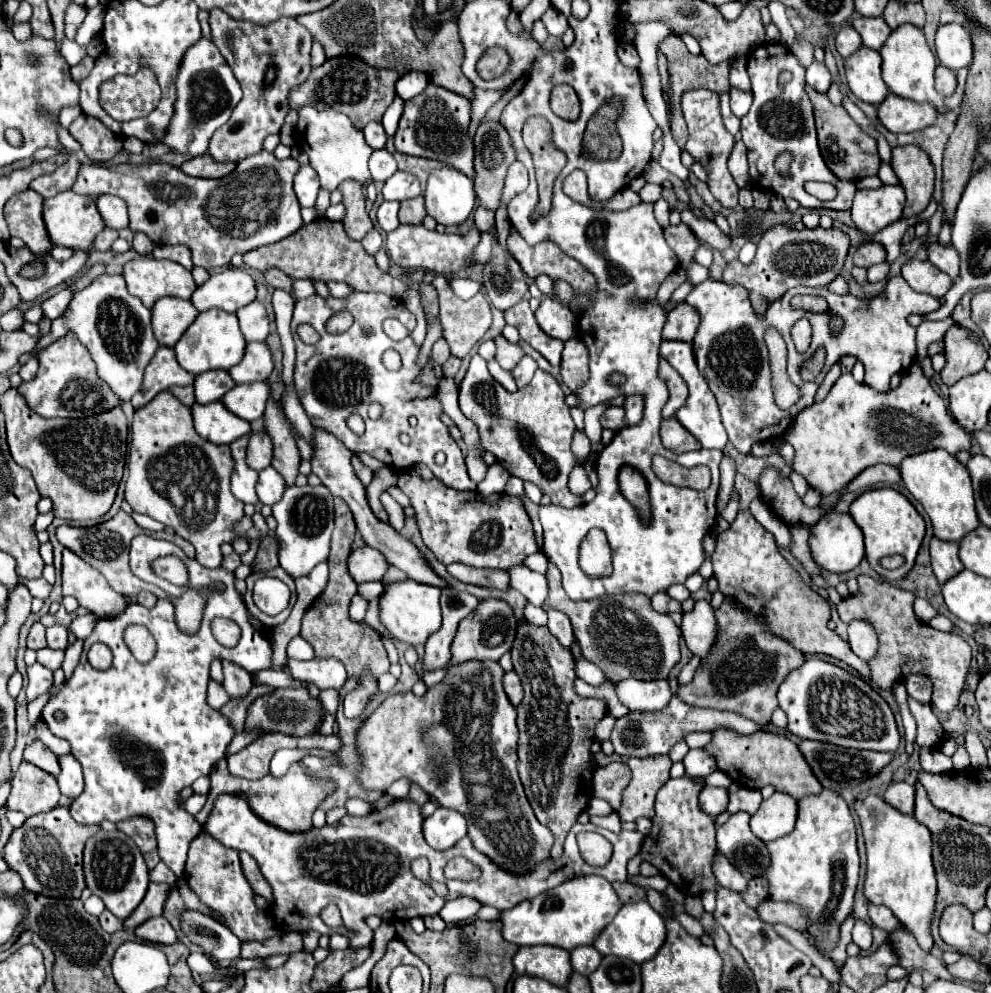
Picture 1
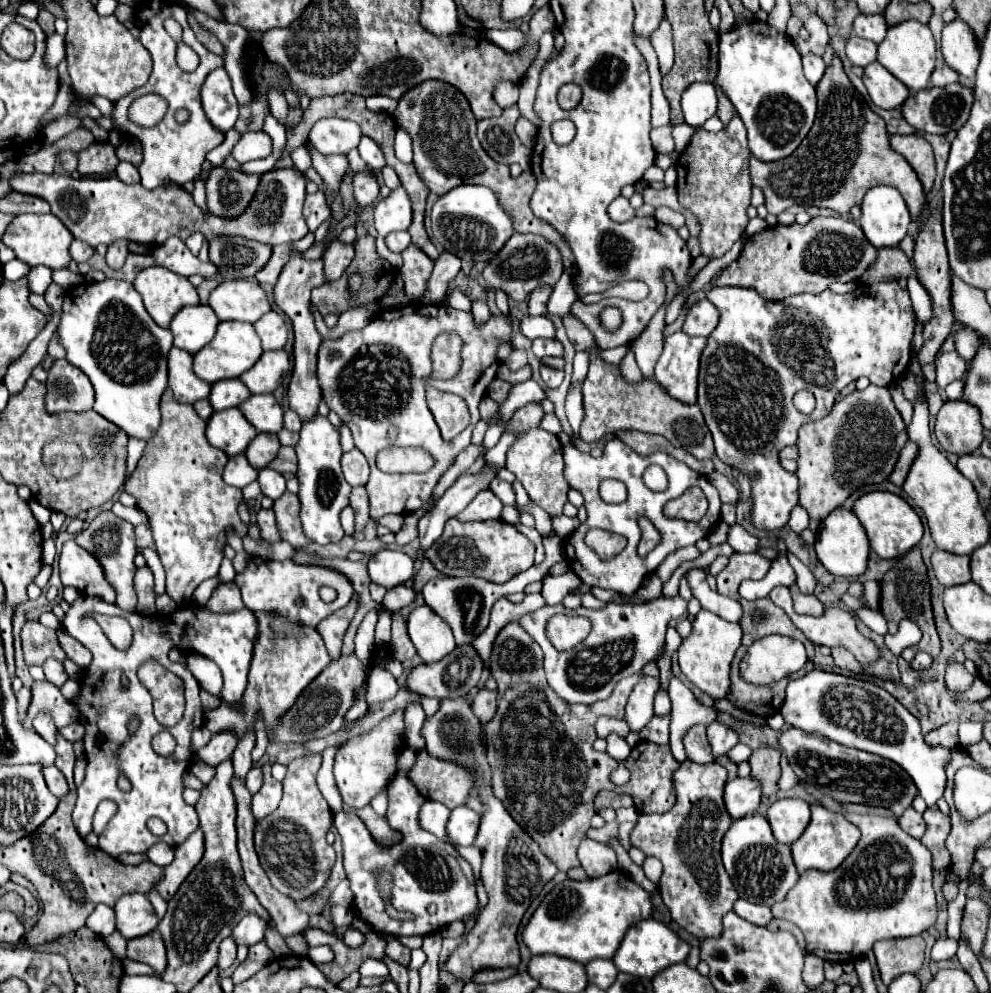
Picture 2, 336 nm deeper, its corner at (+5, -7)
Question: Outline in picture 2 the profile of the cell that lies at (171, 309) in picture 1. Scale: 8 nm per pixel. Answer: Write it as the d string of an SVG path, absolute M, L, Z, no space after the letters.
M210 305L184 307L170 323L174 345L188 353L198 353L216 335L218 317Z

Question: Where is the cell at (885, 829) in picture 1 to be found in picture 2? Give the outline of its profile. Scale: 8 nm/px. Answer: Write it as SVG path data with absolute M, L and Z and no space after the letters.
M840 811L840 813L862 831L862 839L858 841L856 849L834 871L810 869L802 873L796 887L792 887L786 893L786 899L772 907L774 917L790 921L800 927L800 931L806 937L808 953L814 953L824 961L836 961L836 963L864 957L874 947L876 941L920 935L922 931L934 925L938 913L936 895L932 889L930 851L918 839L904 833L894 817L852 815L848 811Z

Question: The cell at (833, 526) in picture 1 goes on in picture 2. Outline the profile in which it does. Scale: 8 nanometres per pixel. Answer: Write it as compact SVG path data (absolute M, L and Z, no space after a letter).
M838 507L820 523L820 531L816 537L816 555L818 555L820 563L832 575L836 575L836 577L860 577L860 575L864 575L866 563L868 563L868 553L870 553L870 547L868 547L866 531L852 511Z

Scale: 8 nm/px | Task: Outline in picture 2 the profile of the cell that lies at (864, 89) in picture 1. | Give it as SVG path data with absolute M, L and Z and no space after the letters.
M878 61L864 69L864 77L862 79L864 79L864 85L866 85L874 105L878 105L882 109L900 107L908 99L908 95L910 95L910 89L904 87L904 83L898 81Z

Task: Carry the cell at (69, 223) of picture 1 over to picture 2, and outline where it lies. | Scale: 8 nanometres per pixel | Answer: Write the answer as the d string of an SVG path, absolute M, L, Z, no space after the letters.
M48 213L48 215L14 217L2 237L2 243L16 253L16 259L26 261L30 267L46 265L50 269L64 269L64 267L68 267L68 261L70 261L68 247L70 247L72 239L74 237L70 235L70 231L66 231L66 227L62 227L62 223L58 223L58 219L54 219L54 215Z

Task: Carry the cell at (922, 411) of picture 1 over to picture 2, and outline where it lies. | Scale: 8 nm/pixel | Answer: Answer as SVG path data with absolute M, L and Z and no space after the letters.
M868 385L864 391L854 391L846 395L832 407L832 411L824 419L800 427L798 437L800 457L796 471L796 477L800 481L800 505L808 511L810 519L824 519L830 511L840 507L846 501L846 497L854 493L854 489L870 483L882 483L884 479L888 479L888 475L896 465L900 449L904 447L906 441L908 441L906 425L892 403L888 387Z

